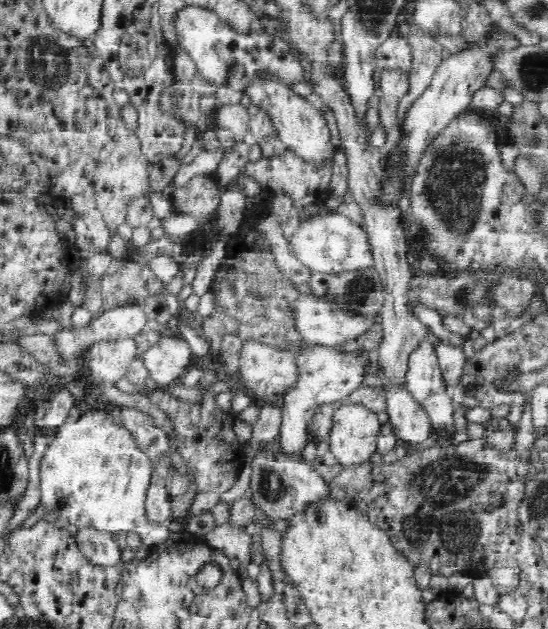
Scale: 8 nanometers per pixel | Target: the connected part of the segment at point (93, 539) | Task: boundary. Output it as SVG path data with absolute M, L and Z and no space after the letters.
M79 528L74 538L92 564L105 567L119 565L121 549L110 532Z

